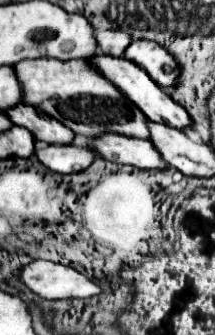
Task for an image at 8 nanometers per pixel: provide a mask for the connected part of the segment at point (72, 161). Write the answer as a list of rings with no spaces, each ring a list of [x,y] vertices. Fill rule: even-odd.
[[[41,144],[35,152],[37,160],[45,164],[49,170],[59,174],[73,174],[89,168],[95,160],[93,148],[75,146],[75,144]],[[83,162],[83,166],[81,166]]]

